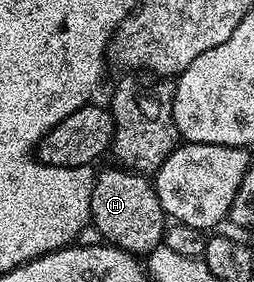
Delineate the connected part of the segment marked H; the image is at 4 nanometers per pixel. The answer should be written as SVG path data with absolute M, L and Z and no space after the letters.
M113 165L107 171L99 170L94 177L90 223L111 247L129 251L135 257L145 257L152 249L163 246L168 226L168 216L160 205L153 182L145 174L127 171L121 165Z

